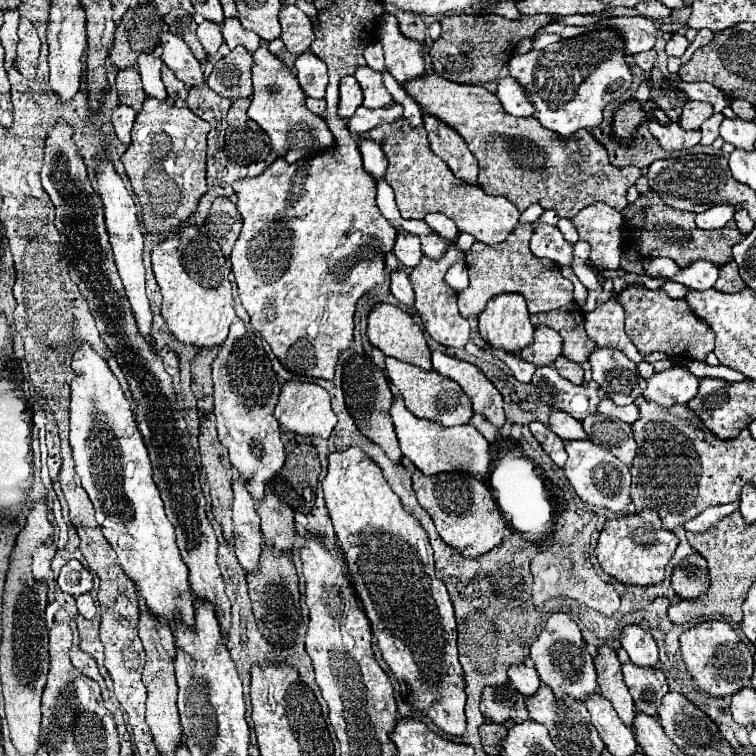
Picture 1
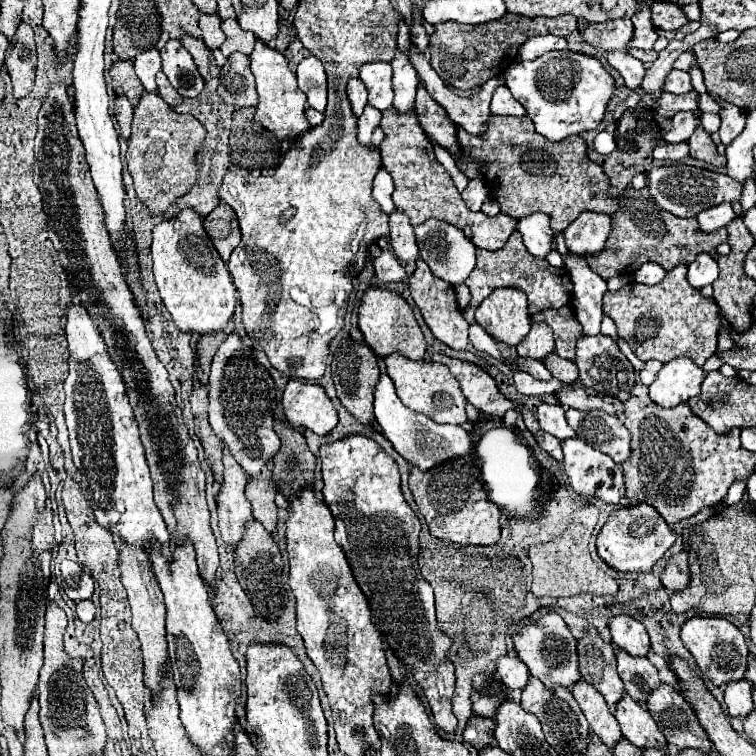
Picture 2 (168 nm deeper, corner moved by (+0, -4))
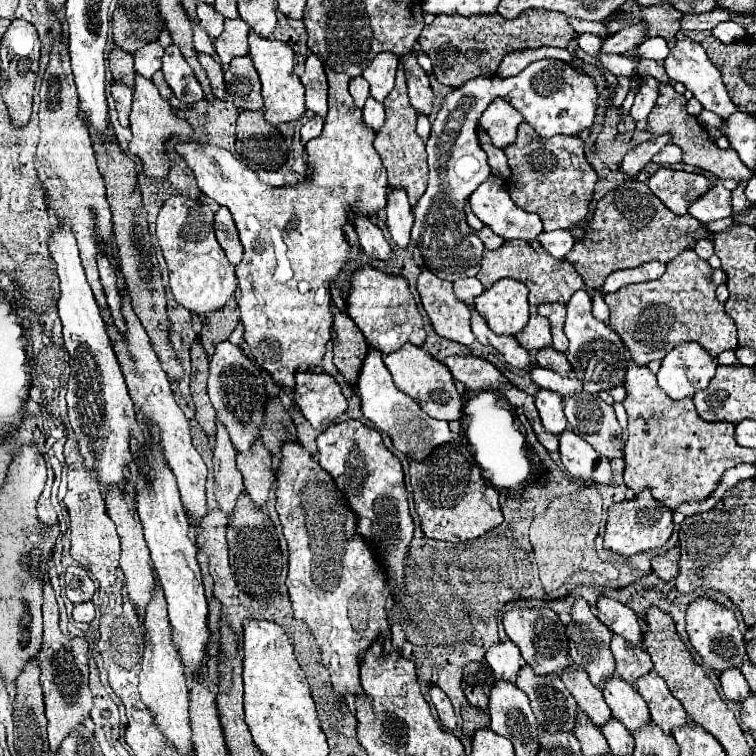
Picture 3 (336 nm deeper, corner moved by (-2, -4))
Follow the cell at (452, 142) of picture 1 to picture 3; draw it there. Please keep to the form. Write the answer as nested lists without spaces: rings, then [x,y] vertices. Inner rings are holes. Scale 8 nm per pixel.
[[[408,52],[404,54],[402,58],[402,68],[404,68],[404,74],[406,74],[406,86],[408,86],[408,96],[410,96],[410,102],[412,106],[420,112],[420,114],[430,114],[432,110],[432,88],[428,84],[428,76],[426,72],[422,70],[422,66],[418,64],[416,60],[416,52]]]

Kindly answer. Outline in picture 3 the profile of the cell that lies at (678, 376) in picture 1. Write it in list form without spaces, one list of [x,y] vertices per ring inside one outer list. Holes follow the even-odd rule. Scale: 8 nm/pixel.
[[[682,342],[680,346],[676,346],[676,350],[672,350],[664,360],[662,366],[658,370],[658,386],[674,400],[682,400],[688,396],[694,396],[696,390],[702,390],[708,386],[708,382],[714,378],[718,368],[718,360],[716,356],[708,354],[708,350],[702,350],[702,346],[698,342]]]

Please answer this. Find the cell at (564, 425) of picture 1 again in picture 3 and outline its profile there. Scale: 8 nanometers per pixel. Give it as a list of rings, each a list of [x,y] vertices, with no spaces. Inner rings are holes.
[[[538,390],[536,392],[536,408],[538,408],[542,424],[548,432],[562,434],[568,428],[560,394],[550,392],[550,390]]]

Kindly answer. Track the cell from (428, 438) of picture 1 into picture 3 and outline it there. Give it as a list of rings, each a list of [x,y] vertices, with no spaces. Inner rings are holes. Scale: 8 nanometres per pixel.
[[[370,348],[364,362],[362,362],[362,368],[358,372],[358,380],[356,380],[356,392],[360,396],[360,410],[362,414],[374,422],[374,426],[378,430],[384,430],[394,446],[406,454],[408,458],[412,460],[424,460],[436,446],[444,444],[444,442],[450,442],[452,440],[452,432],[448,428],[448,422],[444,420],[434,420],[430,418],[420,406],[416,400],[408,398],[404,392],[396,390],[394,382],[392,382],[392,376],[388,374],[388,368],[384,366],[382,362],[382,354],[376,350],[376,348]]]

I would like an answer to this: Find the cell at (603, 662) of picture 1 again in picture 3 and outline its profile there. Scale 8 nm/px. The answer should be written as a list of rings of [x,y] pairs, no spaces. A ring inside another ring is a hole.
[[[584,598],[574,600],[572,612],[570,612],[570,624],[566,626],[566,634],[570,634],[568,646],[570,646],[572,662],[582,666],[596,686],[600,686],[606,678],[612,676],[612,672],[614,672],[614,656],[612,656],[612,650],[610,650],[612,632],[608,630],[608,626],[604,626],[596,618],[596,614],[592,612],[592,608],[588,606],[588,602]]]

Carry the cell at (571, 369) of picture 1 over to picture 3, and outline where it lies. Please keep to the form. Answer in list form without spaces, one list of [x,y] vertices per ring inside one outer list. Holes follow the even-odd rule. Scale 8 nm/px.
[[[542,348],[536,352],[536,362],[544,368],[550,368],[554,372],[558,372],[560,376],[568,376],[570,374],[570,364],[566,360],[566,356],[562,352],[556,352],[554,348]]]

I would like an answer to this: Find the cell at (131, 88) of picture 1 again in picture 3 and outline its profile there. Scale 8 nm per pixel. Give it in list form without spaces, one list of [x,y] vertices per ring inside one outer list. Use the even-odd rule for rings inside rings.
[[[114,48],[108,54],[108,66],[116,82],[126,84],[128,88],[134,86],[134,64],[132,64],[132,54],[124,52],[122,48]]]

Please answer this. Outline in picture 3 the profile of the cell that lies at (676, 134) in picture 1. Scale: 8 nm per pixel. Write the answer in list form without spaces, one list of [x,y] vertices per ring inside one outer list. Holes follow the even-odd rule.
[[[668,144],[668,146],[664,146],[658,154],[656,154],[656,158],[652,158],[652,162],[656,162],[656,164],[676,164],[676,162],[680,162],[682,160],[682,150],[676,146],[676,144]]]

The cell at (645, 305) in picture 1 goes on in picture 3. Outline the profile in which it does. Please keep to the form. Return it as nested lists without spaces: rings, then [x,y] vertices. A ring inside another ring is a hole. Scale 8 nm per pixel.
[[[684,250],[672,258],[658,280],[624,286],[616,294],[606,294],[604,300],[610,306],[612,330],[616,330],[622,342],[630,348],[636,364],[664,360],[664,356],[680,342],[700,342],[700,346],[704,346],[712,356],[738,348],[736,324],[726,314],[724,304],[716,300],[712,266],[708,260],[696,256],[694,250]]]

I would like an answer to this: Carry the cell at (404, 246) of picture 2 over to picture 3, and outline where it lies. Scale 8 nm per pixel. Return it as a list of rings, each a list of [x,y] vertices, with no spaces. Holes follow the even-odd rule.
[[[392,188],[388,192],[388,204],[386,204],[386,226],[390,230],[392,240],[400,248],[406,248],[410,242],[412,222],[414,222],[414,216],[412,216],[412,210],[410,210],[404,190]]]

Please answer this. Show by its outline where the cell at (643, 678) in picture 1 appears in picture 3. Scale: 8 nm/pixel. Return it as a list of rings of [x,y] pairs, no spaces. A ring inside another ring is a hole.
[[[616,634],[612,636],[610,648],[616,658],[616,674],[630,684],[654,668],[648,652],[642,646],[634,646]]]

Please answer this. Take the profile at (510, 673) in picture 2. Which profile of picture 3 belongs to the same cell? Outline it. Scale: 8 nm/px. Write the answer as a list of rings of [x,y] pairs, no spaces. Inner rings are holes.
[[[510,640],[492,644],[484,658],[486,658],[488,666],[494,670],[494,674],[498,678],[510,680],[510,682],[516,678],[516,672],[522,666],[522,658],[520,658],[518,646],[514,642],[510,642]]]

